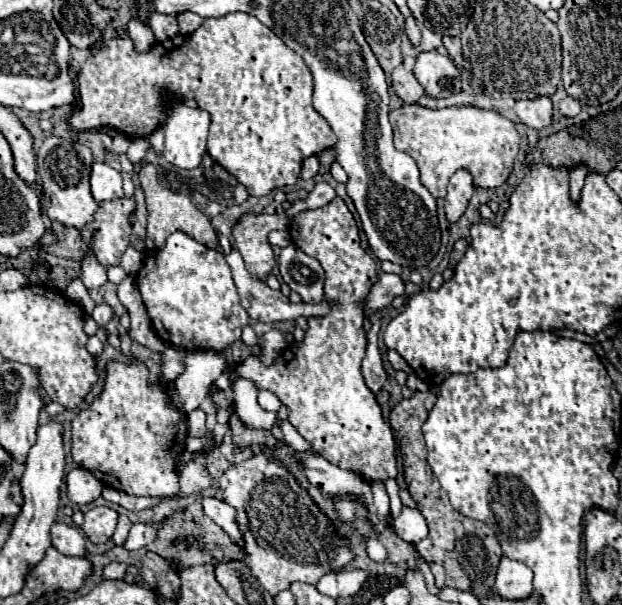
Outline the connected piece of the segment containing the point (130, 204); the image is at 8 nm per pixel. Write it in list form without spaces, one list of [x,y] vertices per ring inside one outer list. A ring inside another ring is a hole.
[[[130,197],[116,199],[110,203],[100,203],[94,223],[82,229],[82,237],[86,243],[90,243],[92,229],[98,229],[98,235],[92,239],[92,249],[100,263],[106,263],[106,265],[120,263],[122,253],[130,245],[132,227],[128,223],[128,217],[134,209],[136,209],[136,203]]]

